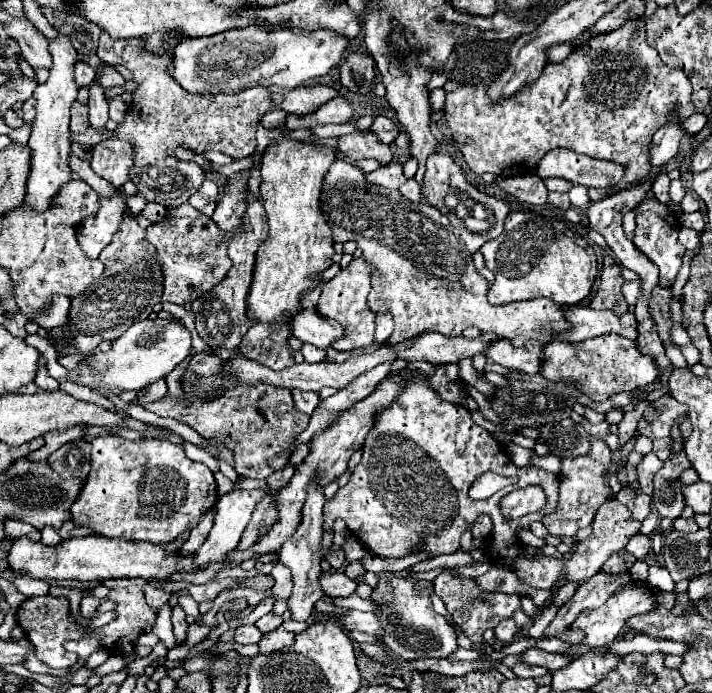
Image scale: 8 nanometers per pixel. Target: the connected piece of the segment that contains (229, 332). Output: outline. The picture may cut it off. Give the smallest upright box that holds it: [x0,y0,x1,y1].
[192,194,266,350]

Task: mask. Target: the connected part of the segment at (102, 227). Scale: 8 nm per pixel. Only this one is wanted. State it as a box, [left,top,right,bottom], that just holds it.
[76,198,126,260]

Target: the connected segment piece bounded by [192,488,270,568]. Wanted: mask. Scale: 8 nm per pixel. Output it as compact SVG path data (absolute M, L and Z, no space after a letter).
M260 488L260 490L250 490L250 492L228 492L228 494L222 494L216 502L216 518L214 518L214 526L208 534L208 540L194 552L194 566L198 568L206 568L206 566L212 566L212 564L218 564L218 562L224 562L224 558L238 546L240 542L240 536L246 528L246 524L250 522L250 516L252 516L252 510L254 506L260 502L260 498L268 492L270 488Z

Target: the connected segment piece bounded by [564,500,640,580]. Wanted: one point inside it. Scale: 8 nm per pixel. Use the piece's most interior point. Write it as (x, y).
(612, 528)

